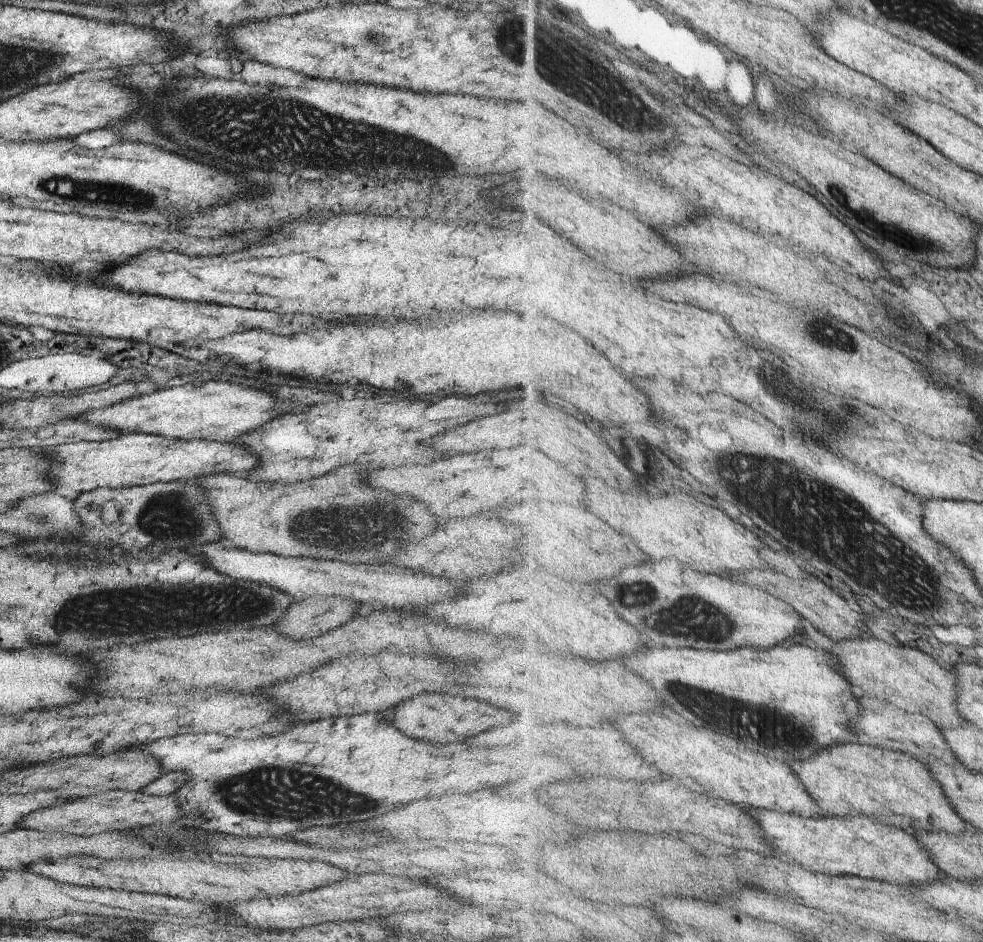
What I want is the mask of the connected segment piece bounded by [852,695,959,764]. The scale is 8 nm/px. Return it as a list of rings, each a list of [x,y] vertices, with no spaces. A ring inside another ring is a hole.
[[[863,696],[868,712],[864,712],[852,723],[852,730],[855,730],[857,742],[877,745],[890,751],[901,751],[913,755],[917,760],[939,759],[949,764],[959,764],[956,752],[944,737],[942,730],[935,726],[935,722],[931,718],[917,712],[909,714],[909,712],[899,709],[897,705],[877,697]]]

